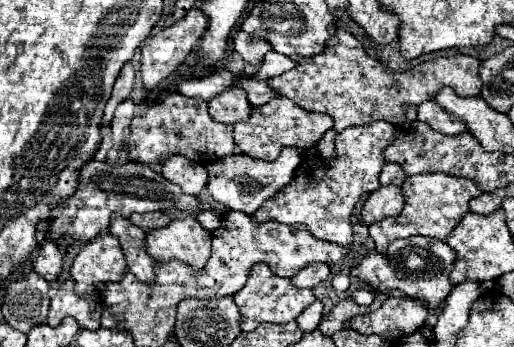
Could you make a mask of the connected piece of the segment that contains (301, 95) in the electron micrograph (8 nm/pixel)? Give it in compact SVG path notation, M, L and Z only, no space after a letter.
M338 30L324 46L324 52L312 58L294 56L292 60L296 62L296 68L272 78L268 84L306 112L328 114L334 120L334 132L342 132L350 126L364 126L374 120L384 120L394 126L412 122L416 120L418 104L432 100L444 86L450 86L458 96L476 96L482 88L478 76L480 60L472 56L456 54L422 62L406 72L390 72L386 64L370 58L346 30Z

